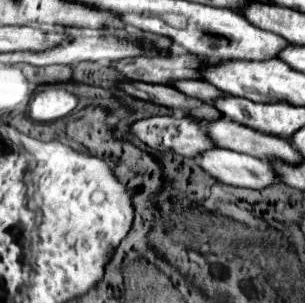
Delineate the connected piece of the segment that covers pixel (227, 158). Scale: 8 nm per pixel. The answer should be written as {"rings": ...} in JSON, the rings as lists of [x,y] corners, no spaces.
{"rings":[[[226,148],[204,152],[200,156],[200,166],[216,180],[230,186],[262,190],[278,182],[278,174],[268,162]]]}

